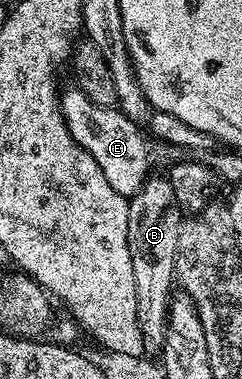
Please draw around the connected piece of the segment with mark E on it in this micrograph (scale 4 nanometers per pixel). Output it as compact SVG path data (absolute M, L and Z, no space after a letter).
M78 86L63 88L59 94L59 105L67 123L69 134L77 146L81 146L91 155L93 162L101 166L101 174L105 174L109 186L117 190L117 194L130 198L141 190L141 186L152 175L151 144L148 133L139 129L140 125L131 120L118 107L102 108L84 94Z

